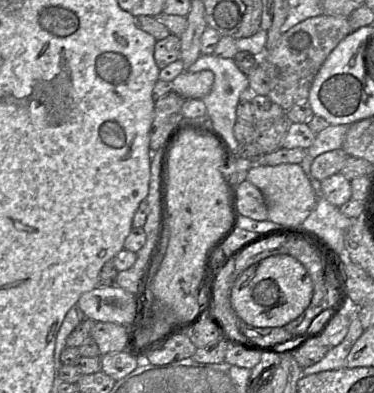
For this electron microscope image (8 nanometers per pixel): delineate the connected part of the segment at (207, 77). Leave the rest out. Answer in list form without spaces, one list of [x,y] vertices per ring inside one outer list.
[[[184,70],[171,81],[171,90],[184,99],[202,99],[210,92],[213,83],[214,73],[211,70]]]

